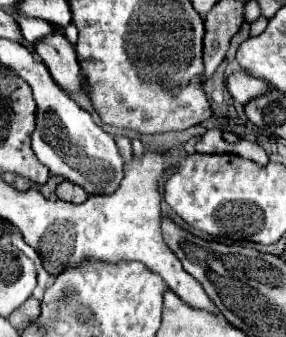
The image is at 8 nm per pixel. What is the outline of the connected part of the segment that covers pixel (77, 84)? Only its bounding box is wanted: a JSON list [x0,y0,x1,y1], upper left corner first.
[36,32,86,92]

